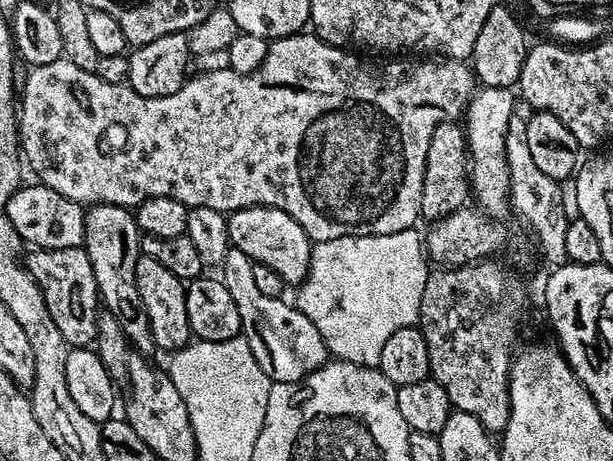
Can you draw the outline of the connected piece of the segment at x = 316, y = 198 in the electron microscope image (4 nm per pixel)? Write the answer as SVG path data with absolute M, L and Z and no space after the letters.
M296 34L293 36L283 36L279 40L272 40L267 45L267 53L259 66L252 72L234 72L231 68L218 70L212 73L203 73L192 75L187 83L181 86L181 90L177 90L177 94L169 94L161 98L145 98L141 94L134 92L127 84L114 84L113 82L105 82L94 72L86 72L80 67L75 66L73 62L66 58L61 58L57 62L49 62L45 66L34 66L30 69L31 72L27 76L27 81L22 81L21 84L21 99L17 104L17 123L19 125L19 146L21 149L22 159L29 167L35 171L34 179L38 183L44 184L45 187L52 187L53 190L65 198L79 201L83 206L93 204L116 204L122 208L134 209L141 202L145 202L149 198L177 198L177 202L181 202L189 208L197 206L209 206L209 210L217 210L224 214L230 214L248 208L249 206L257 206L264 204L270 208L277 210L285 210L285 214L289 214L289 218L293 218L301 226L301 230L305 230L305 234L312 242L320 240L332 240L333 238L345 238L346 236L380 236L381 234L397 234L406 228L415 228L421 220L421 186L423 185L423 175L425 174L425 158L429 154L429 142L433 138L433 130L437 130L437 126L446 120L458 121L460 117L467 111L467 102L475 95L477 91L477 81L475 73L464 61L452 60L450 58L427 58L431 60L391 60L395 58L383 58L378 64L375 60L362 60L362 55L356 54L354 51L346 48L338 48L332 44L326 44L320 36L314 34Z

